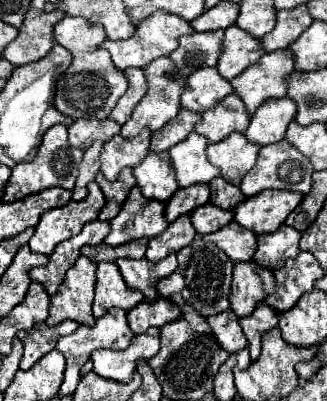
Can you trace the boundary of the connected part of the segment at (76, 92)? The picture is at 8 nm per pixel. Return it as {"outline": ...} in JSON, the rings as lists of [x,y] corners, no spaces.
{"outline":[[[64,17],[54,25],[54,43],[62,45],[72,53],[70,67],[66,69],[64,75],[58,77],[54,107],[72,119],[80,117],[106,119],[110,109],[116,105],[116,101],[128,87],[124,73],[112,65],[108,51],[100,49],[104,39],[106,39],[104,29],[100,25],[90,25],[82,17]]]}

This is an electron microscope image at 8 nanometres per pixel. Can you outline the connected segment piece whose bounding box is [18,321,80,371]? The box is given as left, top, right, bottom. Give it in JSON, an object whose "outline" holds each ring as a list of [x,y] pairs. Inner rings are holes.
{"outline":[[[64,321],[56,327],[48,327],[46,323],[40,323],[28,331],[18,331],[18,339],[24,343],[24,357],[20,361],[20,369],[28,371],[38,359],[42,359],[46,353],[50,353],[58,341],[60,335],[74,333],[80,325],[76,321]]]}

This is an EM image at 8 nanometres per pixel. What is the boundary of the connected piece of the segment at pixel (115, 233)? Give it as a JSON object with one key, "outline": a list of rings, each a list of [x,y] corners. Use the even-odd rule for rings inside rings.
{"outline":[[[134,187],[122,207],[122,211],[110,221],[110,235],[104,239],[108,245],[124,245],[142,237],[156,237],[168,223],[164,219],[164,203],[146,199],[138,187]]]}

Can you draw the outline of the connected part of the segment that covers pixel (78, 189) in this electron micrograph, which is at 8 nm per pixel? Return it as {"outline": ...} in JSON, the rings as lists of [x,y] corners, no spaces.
{"outline":[[[96,141],[96,143],[92,143],[92,147],[88,147],[84,151],[84,157],[80,163],[80,173],[76,179],[76,187],[72,191],[72,201],[82,201],[86,197],[86,185],[90,181],[94,181],[96,173],[100,171],[100,149],[102,149],[102,143]]]}

